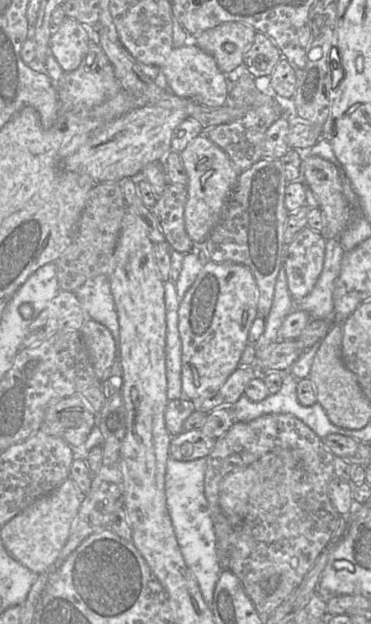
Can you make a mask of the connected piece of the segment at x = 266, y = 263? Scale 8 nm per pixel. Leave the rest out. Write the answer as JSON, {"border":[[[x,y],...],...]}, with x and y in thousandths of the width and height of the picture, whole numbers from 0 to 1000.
{"border":[[[706,253],[647,276],[598,348],[555,385],[563,417],[580,421],[644,421],[677,434],[693,457],[695,506],[712,511],[736,486],[765,399],[765,373],[779,346],[768,332],[774,296],[755,255]]]}

